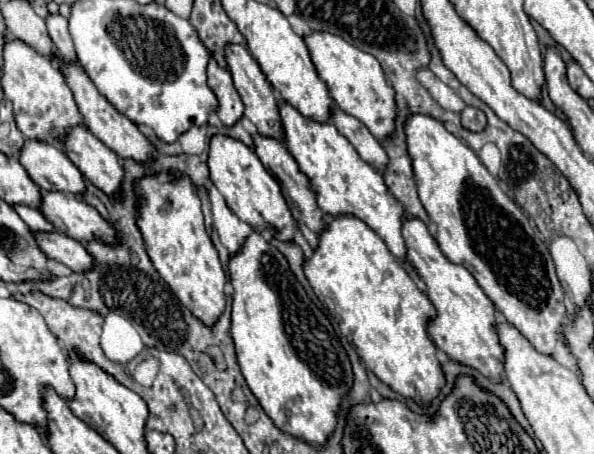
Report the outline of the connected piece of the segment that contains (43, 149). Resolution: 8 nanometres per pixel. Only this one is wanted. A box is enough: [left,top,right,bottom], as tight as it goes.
[20,140,86,196]

